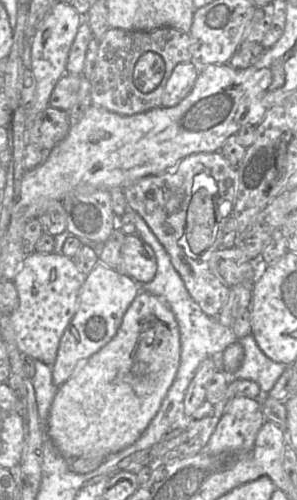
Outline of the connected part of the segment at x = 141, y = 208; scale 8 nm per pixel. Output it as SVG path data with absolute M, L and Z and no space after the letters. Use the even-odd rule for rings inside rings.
M217 151L211 153L198 152L190 154L183 158L173 170L164 172L159 175L148 175L142 177L136 182L132 183L131 185L123 188L123 193L125 195L129 207L135 210L148 224L152 232L155 234L157 239L167 251L172 265L182 278L185 287L188 290L191 297L200 306L201 310L207 316L212 318L216 318L218 316L223 305L226 303L229 296L230 287L226 285L219 277L217 277L210 270L209 260L212 254L222 247L223 229L228 217L232 215L233 212L237 183L238 174L236 168L232 167L227 162L227 160L221 154L221 151ZM200 173L204 173L208 176L211 176L215 180L218 189L217 193L214 194L215 196L212 199L214 217L217 221L217 224L214 224L214 241L206 250L204 250L198 256L190 251L189 245L186 240L186 217L188 205L190 203L192 195L200 188L205 188L201 186L200 183L194 183L194 177Z

